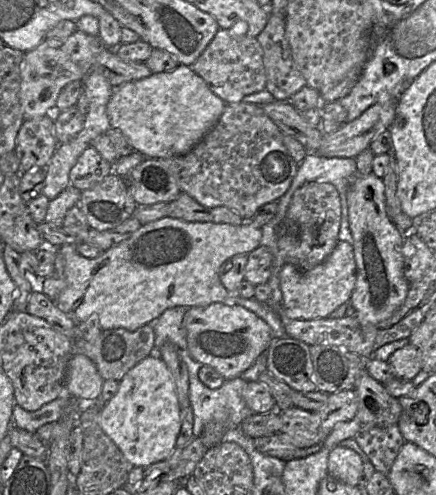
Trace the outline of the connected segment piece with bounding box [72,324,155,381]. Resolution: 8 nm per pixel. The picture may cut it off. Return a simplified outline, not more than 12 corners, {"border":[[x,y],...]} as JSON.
{"border":[[153,326],[72,340],[104,380],[120,381],[152,355]]}

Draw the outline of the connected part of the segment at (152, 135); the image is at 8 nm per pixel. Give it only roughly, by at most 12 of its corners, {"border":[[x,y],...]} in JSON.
{"border":[[190,66],[113,87],[145,158],[194,148],[225,106]]}

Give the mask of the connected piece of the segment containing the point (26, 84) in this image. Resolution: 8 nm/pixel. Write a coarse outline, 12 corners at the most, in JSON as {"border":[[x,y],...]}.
{"border":[[76,30],[60,46],[24,53],[24,120],[46,115],[103,49]]}

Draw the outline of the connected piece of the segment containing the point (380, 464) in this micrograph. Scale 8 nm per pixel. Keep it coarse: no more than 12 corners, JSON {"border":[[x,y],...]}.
{"border":[[398,424],[362,426],[354,437],[387,475],[406,442]]}

